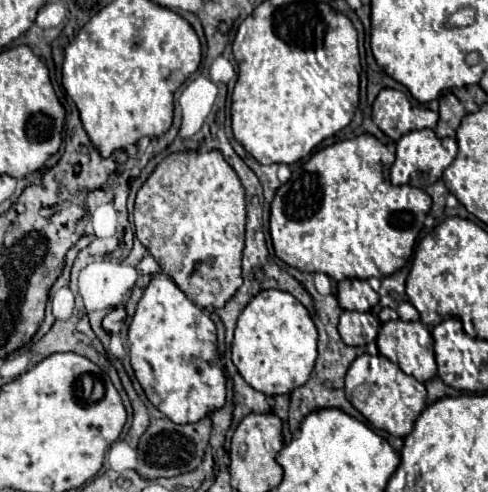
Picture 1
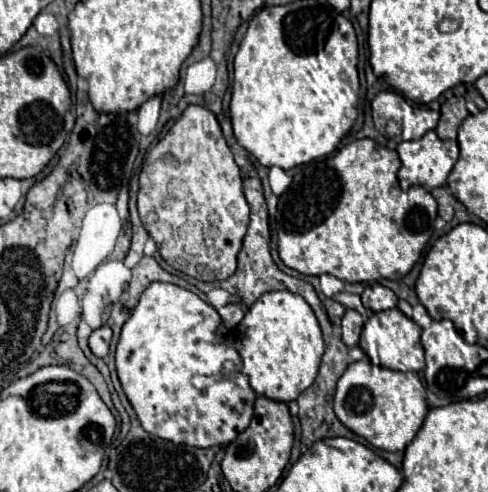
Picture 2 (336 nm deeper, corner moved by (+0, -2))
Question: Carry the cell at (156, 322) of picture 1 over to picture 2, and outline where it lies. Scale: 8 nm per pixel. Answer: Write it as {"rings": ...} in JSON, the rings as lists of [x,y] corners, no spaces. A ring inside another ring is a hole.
{"rings":[[[155,281],[143,291],[137,307],[121,329],[115,365],[123,393],[133,405],[141,427],[159,439],[205,449],[229,445],[249,427],[257,395],[249,385],[249,377],[241,373],[241,357],[235,349],[233,335],[223,325],[215,307],[179,285]]]}

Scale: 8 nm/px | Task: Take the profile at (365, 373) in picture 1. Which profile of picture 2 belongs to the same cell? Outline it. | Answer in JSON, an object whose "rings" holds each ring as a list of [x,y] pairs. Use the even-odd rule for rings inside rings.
{"rings":[[[367,359],[355,361],[345,369],[337,381],[333,409],[347,429],[363,437],[371,447],[383,451],[403,451],[417,435],[429,411],[425,403],[425,387],[415,373],[375,367]]]}

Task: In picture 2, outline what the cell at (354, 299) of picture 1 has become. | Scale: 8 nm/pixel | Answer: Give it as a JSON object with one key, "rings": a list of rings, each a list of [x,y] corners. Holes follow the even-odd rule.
{"rings":[[[371,283],[365,287],[363,295],[363,305],[371,311],[383,311],[383,309],[393,309],[397,307],[397,295],[389,289],[389,287],[383,287],[379,283]]]}

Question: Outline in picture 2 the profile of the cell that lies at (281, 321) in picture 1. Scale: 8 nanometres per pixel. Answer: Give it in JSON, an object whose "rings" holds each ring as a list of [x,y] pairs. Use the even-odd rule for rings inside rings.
{"rings":[[[269,291],[249,307],[245,317],[237,325],[235,349],[243,359],[243,373],[249,377],[253,391],[257,395],[289,403],[313,385],[323,356],[323,335],[313,309],[301,295],[295,295],[291,291]]]}

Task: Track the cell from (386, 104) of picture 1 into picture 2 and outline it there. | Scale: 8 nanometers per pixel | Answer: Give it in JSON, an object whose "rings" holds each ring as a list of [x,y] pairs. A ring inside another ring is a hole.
{"rings":[[[381,91],[373,101],[373,121],[379,133],[385,135],[385,125],[389,119],[401,125],[401,139],[421,139],[427,131],[435,129],[439,121],[439,111],[433,109],[419,109],[417,105],[409,105],[399,93],[395,91]]]}

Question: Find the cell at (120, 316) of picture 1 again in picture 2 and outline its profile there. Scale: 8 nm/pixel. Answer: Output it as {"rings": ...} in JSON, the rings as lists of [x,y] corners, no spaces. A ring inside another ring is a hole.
{"rings":[[[107,325],[95,329],[89,337],[89,349],[95,357],[105,359],[109,353],[109,341],[111,341],[111,329]]]}

